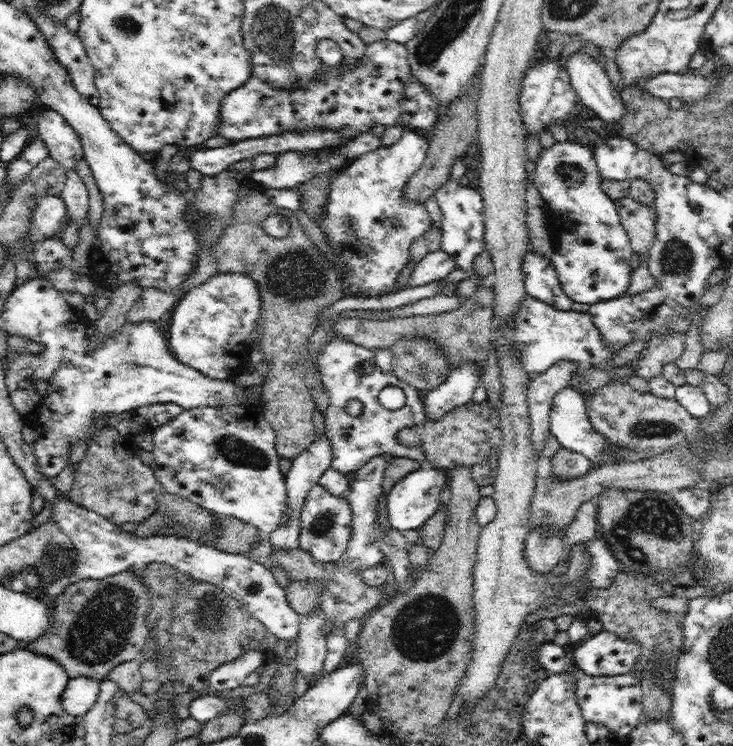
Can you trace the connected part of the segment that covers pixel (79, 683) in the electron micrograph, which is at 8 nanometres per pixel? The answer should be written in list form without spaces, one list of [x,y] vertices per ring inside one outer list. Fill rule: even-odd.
[[[78,677],[71,679],[63,691],[61,701],[66,716],[84,715],[100,695],[100,681],[94,678]]]

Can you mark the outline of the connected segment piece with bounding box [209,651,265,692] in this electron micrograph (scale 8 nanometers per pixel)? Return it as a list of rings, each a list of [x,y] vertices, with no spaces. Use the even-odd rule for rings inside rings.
[[[249,651],[242,654],[235,662],[228,662],[214,669],[209,679],[209,689],[226,692],[237,687],[244,687],[244,680],[252,671],[264,664],[264,653]]]

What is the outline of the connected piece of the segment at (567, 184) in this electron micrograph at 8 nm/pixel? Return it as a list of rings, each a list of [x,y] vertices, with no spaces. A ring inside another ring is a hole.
[[[569,139],[565,142],[556,142],[550,148],[542,150],[536,161],[535,173],[533,182],[538,187],[545,207],[548,209],[548,214],[544,216],[544,220],[547,218],[549,221],[545,224],[546,234],[550,236],[554,244],[554,252],[550,255],[550,259],[568,298],[573,302],[591,305],[624,296],[631,284],[630,256],[633,250],[626,229],[620,223],[615,201],[611,200],[606,191],[600,187],[602,181],[594,152],[588,146],[582,146],[580,142]]]

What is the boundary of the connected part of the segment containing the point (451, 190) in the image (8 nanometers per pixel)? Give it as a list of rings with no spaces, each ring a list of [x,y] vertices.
[[[458,157],[454,162],[450,179],[444,182],[433,195],[438,201],[442,211],[441,221],[441,249],[452,256],[456,261],[458,270],[468,273],[468,280],[474,280],[477,275],[474,272],[473,262],[478,254],[484,252],[484,204],[481,194],[471,189],[465,183],[465,173],[468,170],[466,157]]]

